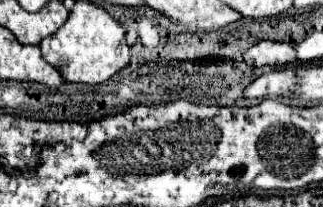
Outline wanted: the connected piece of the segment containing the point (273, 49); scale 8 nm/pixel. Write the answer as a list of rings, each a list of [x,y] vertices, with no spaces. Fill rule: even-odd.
[[[262,40],[250,50],[244,52],[244,62],[248,66],[286,66],[296,62],[296,50],[286,42],[276,40]]]

